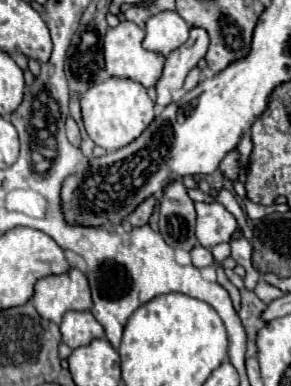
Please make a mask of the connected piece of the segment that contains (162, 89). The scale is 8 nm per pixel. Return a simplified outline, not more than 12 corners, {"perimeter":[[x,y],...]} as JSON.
{"perimeter":[[208,34],[190,38],[170,52],[154,86],[156,104],[168,106],[186,74],[204,58]]}

